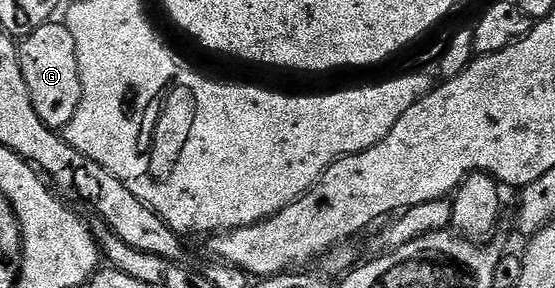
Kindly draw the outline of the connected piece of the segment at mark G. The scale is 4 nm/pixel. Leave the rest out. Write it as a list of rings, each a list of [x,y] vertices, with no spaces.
[[[48,22],[42,24],[33,34],[22,37],[18,45],[21,74],[25,74],[25,86],[29,86],[29,98],[33,102],[33,110],[52,130],[66,129],[67,123],[77,114],[81,102],[81,74],[77,66],[77,46],[73,46],[73,34],[69,34],[66,23]]]

